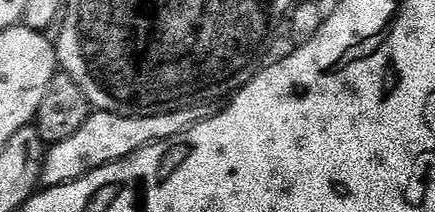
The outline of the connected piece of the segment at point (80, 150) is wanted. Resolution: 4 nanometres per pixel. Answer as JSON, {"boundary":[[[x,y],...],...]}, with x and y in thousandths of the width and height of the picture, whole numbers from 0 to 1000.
{"boundary":[[[349,519],[343,524],[349,528],[343,547],[292,547],[285,528],[214,524],[211,542],[198,557],[198,575],[189,575],[189,594],[179,594],[179,613],[170,613],[170,632],[126,665],[103,712],[101,807],[97,816],[99,882],[122,887],[133,868],[154,868],[161,849],[177,849],[184,830],[195,830],[200,811],[211,811],[237,774],[248,774],[257,755],[276,755],[283,736],[297,736],[303,717],[336,693],[338,679],[352,679],[356,660],[379,660],[384,642],[421,623],[434,585],[444,580],[446,547],[439,547],[437,533],[395,524],[405,519]]]}

